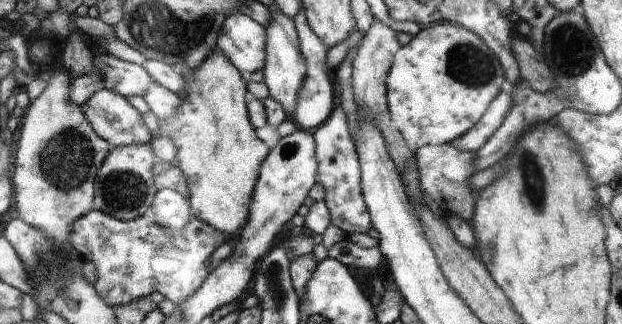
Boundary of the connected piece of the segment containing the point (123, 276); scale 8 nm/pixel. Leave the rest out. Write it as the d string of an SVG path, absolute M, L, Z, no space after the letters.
M94 210L86 217L79 218L72 226L69 238L71 246L81 254L82 259L93 262L95 266L95 290L106 300L110 306L129 305L133 301L149 297L154 292L161 293L165 299L174 305L185 302L193 297L209 277L211 270L211 256L228 238L219 230L215 230L211 224L198 220L191 215L189 224L183 228L183 236L169 238L163 228L159 228L149 216L142 216L133 221L121 221L112 218L103 211Z

